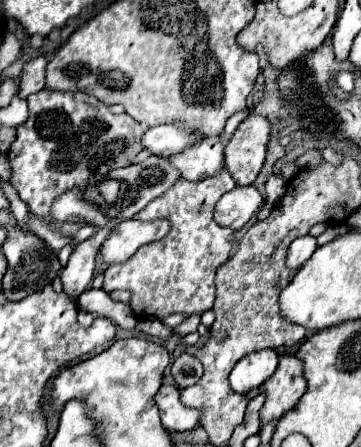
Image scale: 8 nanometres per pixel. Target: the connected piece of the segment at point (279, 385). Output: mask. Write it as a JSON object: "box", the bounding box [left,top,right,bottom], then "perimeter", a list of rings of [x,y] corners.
{"box":[260,354,306,424],"perimeter":[[[282,354],[280,366],[274,376],[264,382],[266,402],[260,410],[260,420],[266,424],[270,420],[282,418],[300,396],[306,392],[304,380],[304,364],[294,354]]]}

